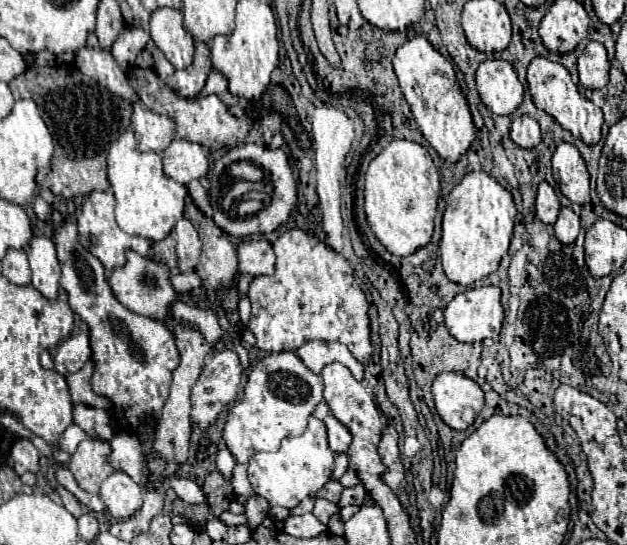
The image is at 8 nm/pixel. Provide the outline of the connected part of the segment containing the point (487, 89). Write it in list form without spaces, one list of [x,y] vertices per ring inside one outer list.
[[[489,58],[477,68],[477,92],[493,114],[513,114],[523,102],[523,84],[511,62]]]

